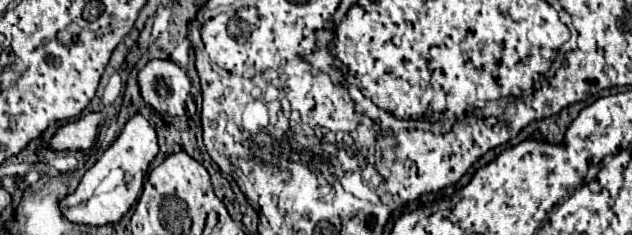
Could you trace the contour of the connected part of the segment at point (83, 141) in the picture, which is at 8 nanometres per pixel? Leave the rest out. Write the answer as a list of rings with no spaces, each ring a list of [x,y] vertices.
[[[90,112],[76,122],[68,122],[66,126],[58,128],[54,138],[50,140],[50,148],[54,150],[86,150],[92,146],[98,128],[104,124],[102,112]]]

